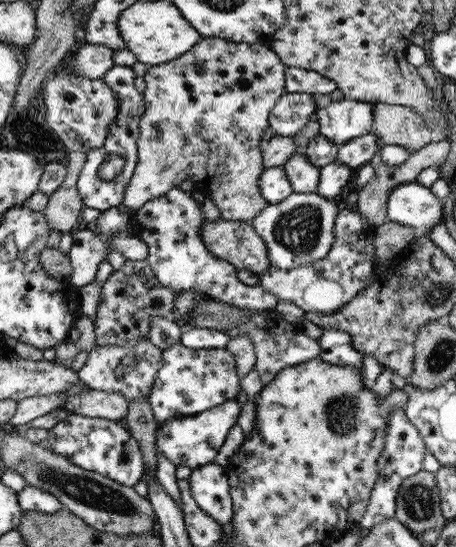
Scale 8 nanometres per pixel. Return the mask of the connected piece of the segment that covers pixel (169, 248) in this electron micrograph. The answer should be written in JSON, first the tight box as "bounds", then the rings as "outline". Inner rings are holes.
{"bounds":[132,187,277,309],"outline":[[[179,187],[172,188],[164,197],[152,199],[140,210],[133,212],[137,221],[132,235],[148,246],[149,253],[145,261],[155,277],[164,287],[174,292],[200,290],[209,297],[236,305],[240,309],[274,309],[277,297],[262,285],[248,286],[242,283],[237,275],[238,270],[208,250],[201,237],[204,215],[201,206],[191,195],[192,192],[181,191]]]}

